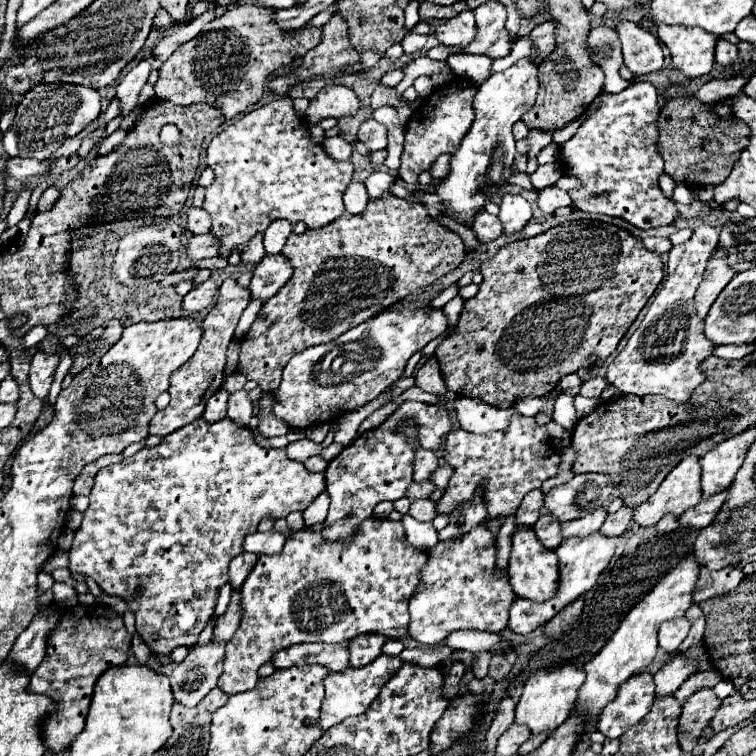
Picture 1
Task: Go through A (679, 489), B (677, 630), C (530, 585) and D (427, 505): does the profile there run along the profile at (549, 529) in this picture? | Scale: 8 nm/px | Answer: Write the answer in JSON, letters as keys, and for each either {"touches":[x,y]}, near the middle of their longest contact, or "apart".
{"A":"apart","B":"apart","C":{"touches":[540,541]},"D":"apart"}

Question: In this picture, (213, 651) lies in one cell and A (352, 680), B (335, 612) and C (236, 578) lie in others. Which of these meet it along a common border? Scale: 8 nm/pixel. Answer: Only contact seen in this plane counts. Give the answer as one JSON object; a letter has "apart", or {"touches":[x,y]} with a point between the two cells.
{"A":"apart","B":{"touches":[223,664]},"C":"apart"}

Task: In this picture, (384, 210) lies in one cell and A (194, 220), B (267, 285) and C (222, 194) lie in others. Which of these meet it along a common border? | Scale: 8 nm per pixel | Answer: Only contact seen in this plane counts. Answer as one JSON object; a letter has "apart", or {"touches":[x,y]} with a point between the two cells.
{"A":"apart","B":{"touches":[287,281]},"C":{"touches":[327,223]}}

